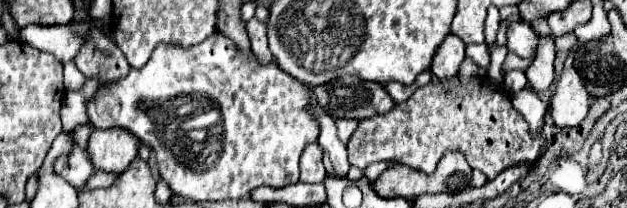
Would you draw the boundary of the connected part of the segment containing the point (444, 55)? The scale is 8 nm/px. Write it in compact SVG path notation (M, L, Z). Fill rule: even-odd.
M447 34L445 40L441 42L441 48L437 48L437 54L433 54L431 72L435 72L439 80L451 78L457 74L457 68L461 66L463 58L465 58L465 44L461 42L461 38Z

